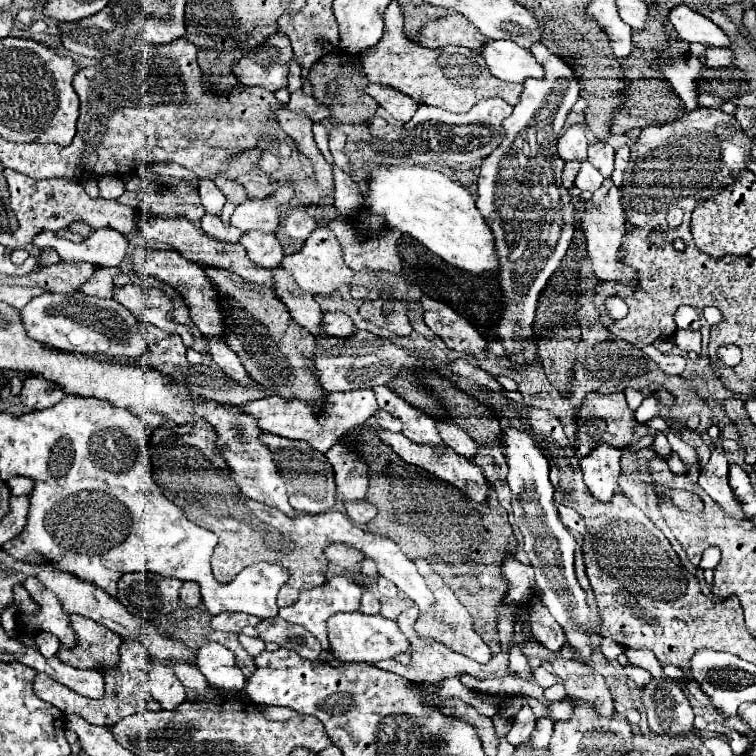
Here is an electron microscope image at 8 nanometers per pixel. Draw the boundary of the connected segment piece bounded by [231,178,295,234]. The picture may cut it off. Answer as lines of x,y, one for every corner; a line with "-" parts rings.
283,178
281,186
275,194
261,198
261,200
247,200
243,202
231,216
231,224
245,232
259,230
263,234
275,234
279,228
279,212
281,206
293,200
295,190
291,188
291,178

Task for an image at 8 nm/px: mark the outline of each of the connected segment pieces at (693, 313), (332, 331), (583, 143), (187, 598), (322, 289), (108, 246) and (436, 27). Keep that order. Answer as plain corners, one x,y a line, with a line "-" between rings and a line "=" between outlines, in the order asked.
681,306
675,312
675,322
677,328
687,328
687,330
701,330
701,320
699,320
699,312
691,306
=
335,312
335,314
323,314
323,328
325,328
325,334
329,334
329,336
345,338
345,336
353,334
355,324
351,322
351,318
347,314
=
573,124
565,130
565,134
559,138
559,156
569,160
585,160
587,158
587,136
585,136
585,124
=
185,582
183,588
181,588
181,600
195,608
199,602
201,602
201,592
199,592
199,584
197,582
=
317,228
315,232
311,232
311,236
305,240
305,244
299,252
283,258
281,268
285,268
295,278
295,282
299,284
301,290
305,290
313,296
325,296
325,294
331,294
333,290
337,290
339,286
349,286
351,278
353,278
353,270
343,262
341,246
339,246
335,234
331,232
331,228
=
109,228
95,230
95,234
81,244
69,240
53,240
51,246
57,250
61,262
87,262
93,266
121,266
129,250
127,238
=
451,12
445,18
427,22
419,36
419,44
427,48
445,48
453,44
469,50
479,50
485,40
489,38
481,36
481,32
477,32
477,28
473,28
473,24
469,24
469,20
465,20
465,16
459,12

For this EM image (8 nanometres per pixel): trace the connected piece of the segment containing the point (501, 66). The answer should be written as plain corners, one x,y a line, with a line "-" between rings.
511,40
487,42
481,48
481,54
491,74
499,80
523,84
529,78
541,80
541,76
545,76
545,70
541,70
541,64
537,64
535,56
527,48
521,48

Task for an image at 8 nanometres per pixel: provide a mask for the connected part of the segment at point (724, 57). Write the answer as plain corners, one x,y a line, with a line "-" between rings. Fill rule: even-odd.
707,48
707,52
699,58
709,68
723,68
731,66
733,62
733,50
731,48

